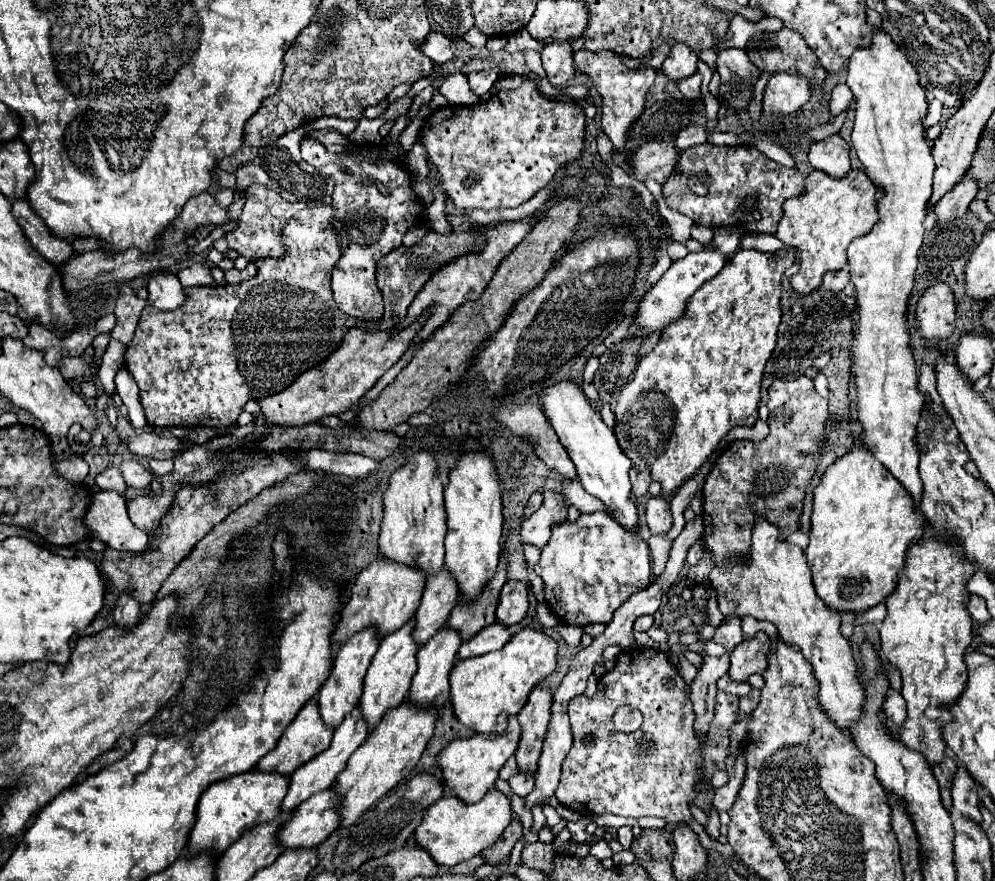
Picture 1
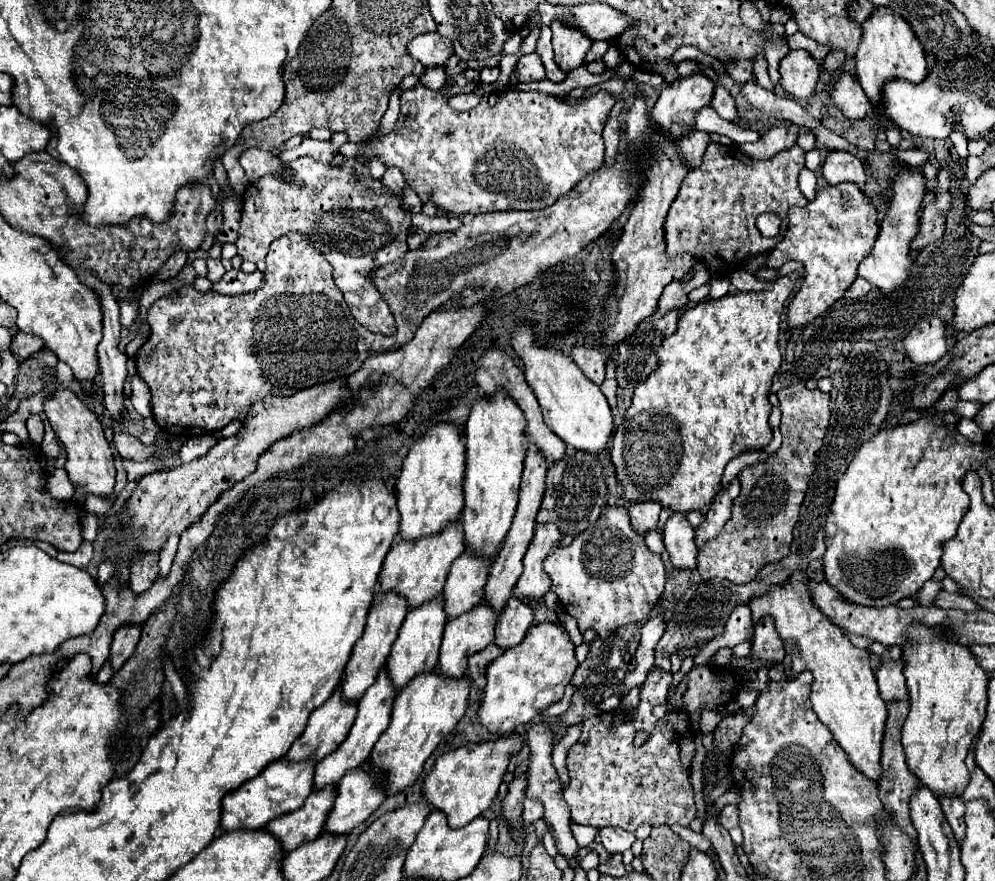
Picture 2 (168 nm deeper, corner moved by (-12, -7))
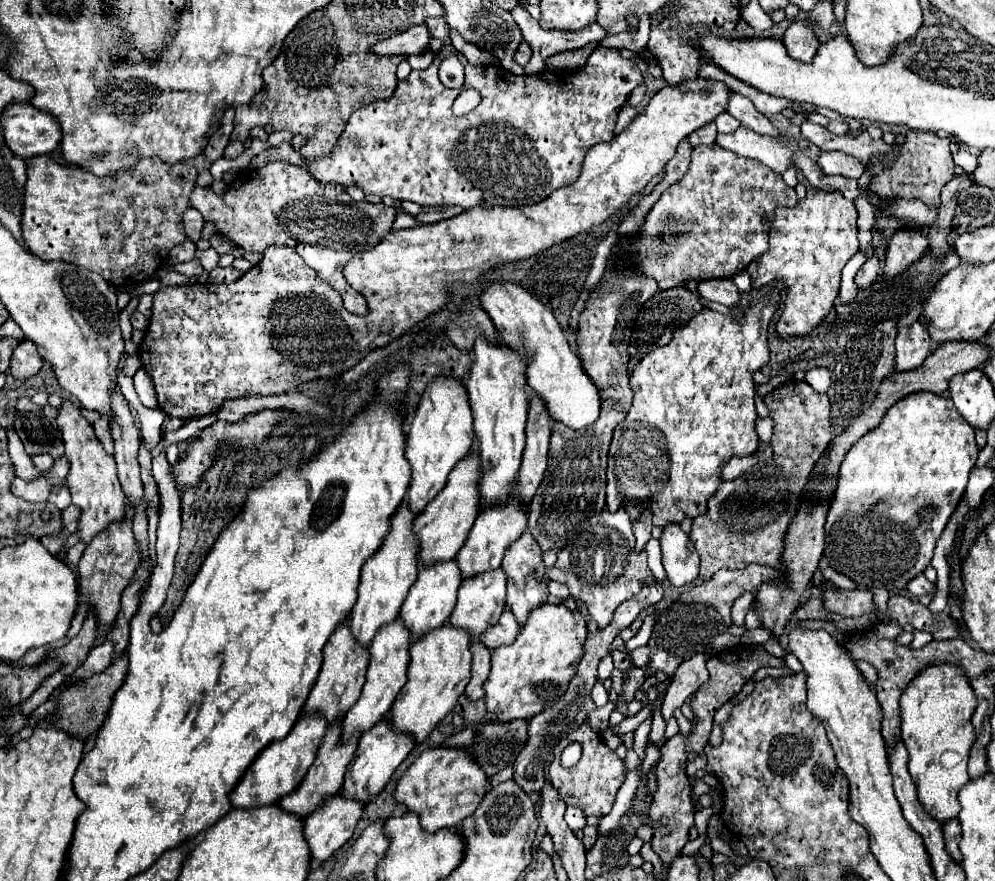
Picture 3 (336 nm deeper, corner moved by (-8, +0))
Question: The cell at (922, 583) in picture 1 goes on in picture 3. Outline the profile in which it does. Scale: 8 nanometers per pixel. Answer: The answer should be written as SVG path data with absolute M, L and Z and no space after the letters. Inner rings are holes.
M950 664L930 666L926 672L920 672L910 686L904 690L900 700L902 710L902 740L908 748L910 762L908 770L916 784L918 802L922 808L940 824L944 820L958 818L958 790L970 780L968 776L968 756L974 744L974 728L970 716L976 708L976 696L964 672ZM944 752L958 754L958 762L946 762Z

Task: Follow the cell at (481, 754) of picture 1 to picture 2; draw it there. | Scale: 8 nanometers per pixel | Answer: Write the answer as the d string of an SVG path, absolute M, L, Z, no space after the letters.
M510 733L496 741L462 745L454 751L448 751L436 759L434 769L424 779L424 799L446 813L450 827L464 827L474 817L482 815L498 793L506 767L518 751L522 751L524 739L520 733Z

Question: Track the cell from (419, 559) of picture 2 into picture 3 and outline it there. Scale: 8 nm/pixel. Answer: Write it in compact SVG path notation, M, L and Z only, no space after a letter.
M472 448L464 462L456 464L448 484L440 490L440 496L428 504L428 508L414 520L414 534L420 542L420 564L430 566L436 560L450 560L464 546L468 538L468 528L472 528L480 512L480 490L476 488L480 480L480 460L476 460L476 448Z

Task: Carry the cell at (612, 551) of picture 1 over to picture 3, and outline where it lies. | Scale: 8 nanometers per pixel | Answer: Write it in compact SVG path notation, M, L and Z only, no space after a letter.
M620 508L618 512L598 512L594 514L590 528L578 534L564 550L558 552L558 562L548 572L550 580L568 586L570 594L584 602L592 620L604 628L610 624L614 610L628 598L636 596L642 586L654 584L654 576L646 564L646 552L634 550L634 534L628 512Z

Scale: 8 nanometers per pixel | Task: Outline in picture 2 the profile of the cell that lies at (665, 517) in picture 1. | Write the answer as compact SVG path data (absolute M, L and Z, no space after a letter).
M672 513L664 525L664 547L676 567L696 567L698 549L694 545L694 529L686 515Z

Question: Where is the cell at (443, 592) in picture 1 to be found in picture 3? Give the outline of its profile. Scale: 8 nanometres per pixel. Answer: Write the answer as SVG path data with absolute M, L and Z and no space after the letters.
M512 488L512 492L508 492L506 500L492 504L490 508L480 510L480 514L478 514L478 518L468 534L466 544L456 554L456 562L458 562L464 578L470 578L474 574L494 570L500 566L500 560L504 558L506 548L514 540L518 540L518 536L524 534L524 530L526 530L526 510L528 510L528 506L516 488Z

